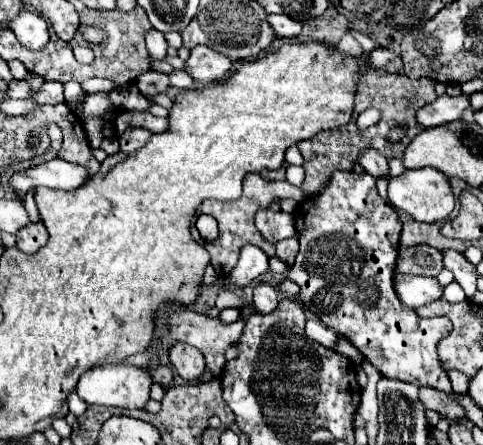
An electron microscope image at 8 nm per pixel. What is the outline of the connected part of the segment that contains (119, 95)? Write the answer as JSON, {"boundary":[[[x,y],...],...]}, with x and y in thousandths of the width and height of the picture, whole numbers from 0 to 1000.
{"boundary":[[[282,191],[236,202],[228,209],[228,222],[238,243],[267,249],[302,249],[315,238],[315,229],[292,211]]]}

